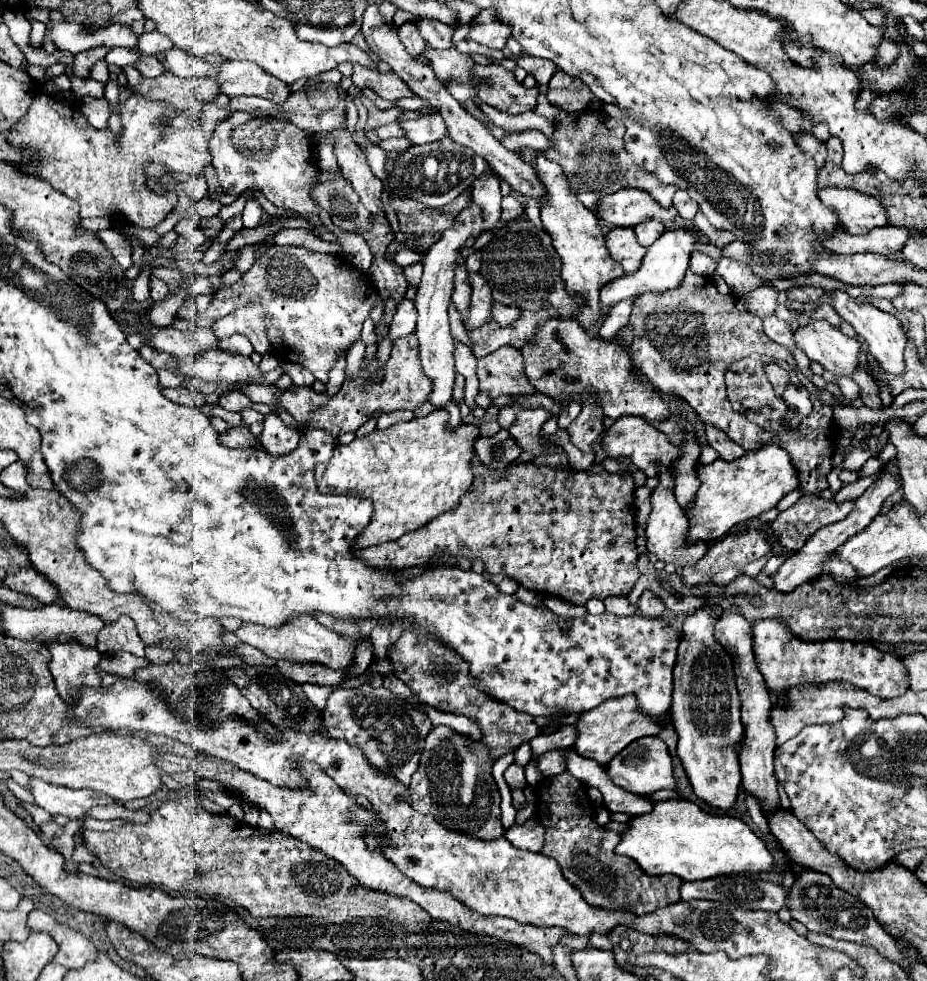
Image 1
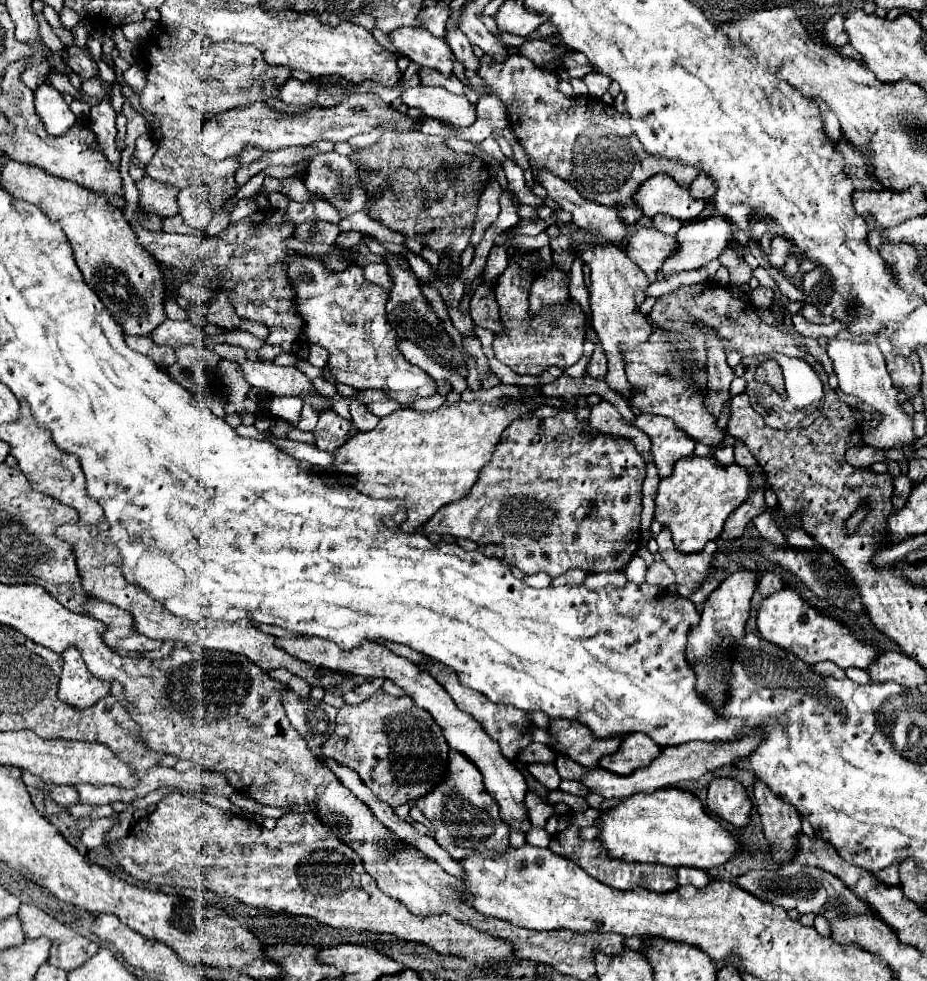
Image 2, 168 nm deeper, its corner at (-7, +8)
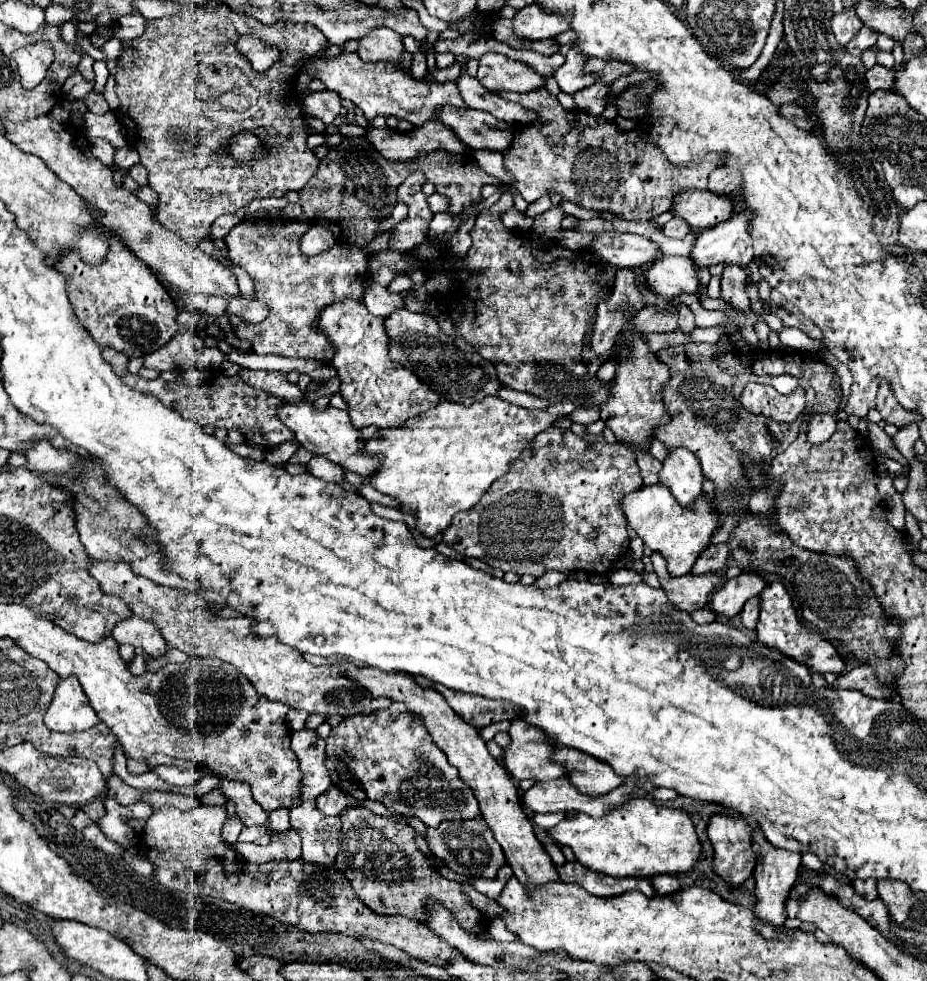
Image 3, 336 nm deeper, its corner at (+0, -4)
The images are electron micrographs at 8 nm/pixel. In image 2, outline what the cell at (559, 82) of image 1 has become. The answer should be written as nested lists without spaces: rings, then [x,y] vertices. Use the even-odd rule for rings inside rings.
[[[593,73],[593,75],[587,75],[583,77],[585,85],[589,87],[589,93],[595,95],[595,97],[603,97],[609,93],[609,85],[611,85],[611,79],[607,75],[601,75],[601,73]]]

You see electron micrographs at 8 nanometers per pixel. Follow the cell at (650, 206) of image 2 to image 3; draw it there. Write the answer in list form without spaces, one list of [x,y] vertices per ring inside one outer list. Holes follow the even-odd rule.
[[[678,191],[672,197],[672,215],[684,219],[694,233],[726,221],[732,211],[730,199],[718,199],[708,191]]]

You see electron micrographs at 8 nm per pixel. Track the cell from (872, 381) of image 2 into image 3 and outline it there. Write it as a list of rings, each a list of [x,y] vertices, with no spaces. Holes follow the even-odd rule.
[[[872,379],[866,389],[860,389],[858,383],[852,383],[850,387],[850,397],[844,407],[848,415],[864,417],[870,409],[876,407],[876,395],[878,395],[878,379]]]

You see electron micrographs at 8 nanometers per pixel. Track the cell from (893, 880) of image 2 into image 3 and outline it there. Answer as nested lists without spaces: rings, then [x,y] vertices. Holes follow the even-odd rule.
[[[866,879],[866,881],[854,881],[854,889],[858,893],[862,893],[866,899],[876,899],[878,897],[878,889],[876,889],[876,879]]]

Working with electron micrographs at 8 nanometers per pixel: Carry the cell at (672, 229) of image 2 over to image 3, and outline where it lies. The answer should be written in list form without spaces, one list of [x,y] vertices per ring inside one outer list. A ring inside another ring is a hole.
[[[670,219],[664,227],[662,227],[662,233],[666,237],[674,237],[674,239],[682,239],[684,235],[690,233],[690,227],[684,225],[680,219]]]

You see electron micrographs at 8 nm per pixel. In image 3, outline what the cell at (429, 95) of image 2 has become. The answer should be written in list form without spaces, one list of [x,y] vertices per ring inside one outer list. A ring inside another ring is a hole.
[[[442,107],[438,109],[436,121],[450,127],[460,141],[470,149],[490,149],[504,151],[510,147],[514,139],[514,123],[504,123],[494,119],[486,111],[478,109],[458,109],[458,107]]]

